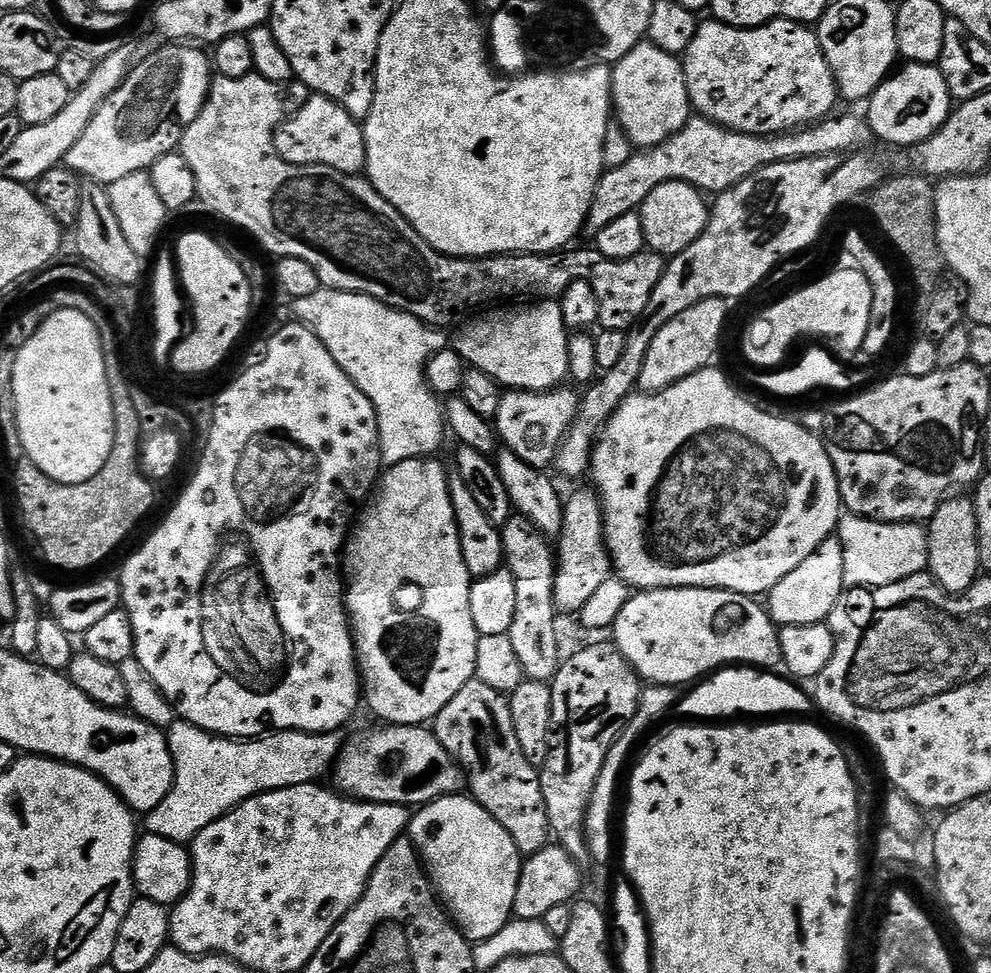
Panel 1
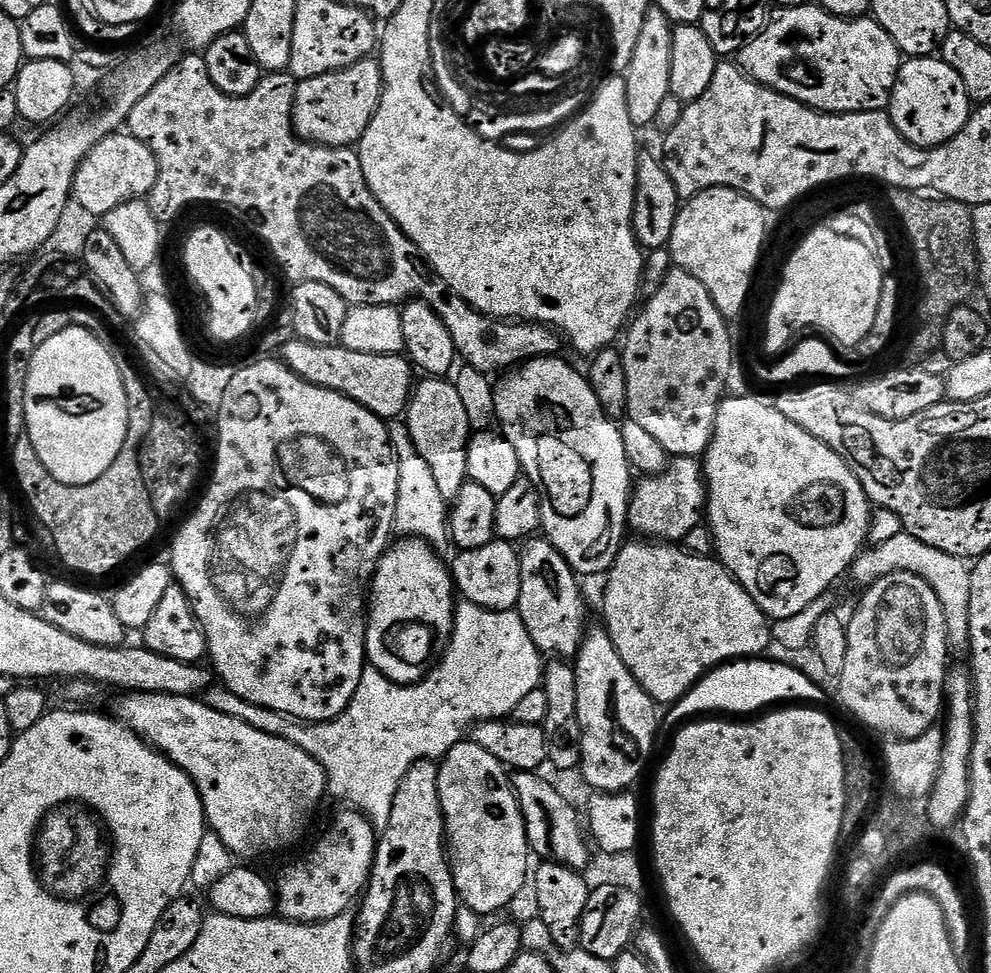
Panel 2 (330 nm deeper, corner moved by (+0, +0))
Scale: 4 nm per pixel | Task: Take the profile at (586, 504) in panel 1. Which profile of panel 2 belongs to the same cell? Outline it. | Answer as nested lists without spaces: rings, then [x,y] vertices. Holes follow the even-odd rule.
[[[677,456],[663,472],[656,476],[644,476],[633,487],[632,501],[628,503],[628,522],[631,531],[641,532],[641,537],[656,542],[682,542],[694,526],[705,523],[708,507],[708,486],[704,483],[704,470],[701,461],[695,456]]]

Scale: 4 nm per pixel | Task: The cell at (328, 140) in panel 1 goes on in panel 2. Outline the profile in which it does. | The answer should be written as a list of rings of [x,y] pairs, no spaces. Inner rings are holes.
[[[379,59],[359,60],[337,72],[301,80],[296,85],[292,107],[292,129],[301,140],[325,144],[327,148],[352,148],[359,145],[380,105],[384,75]]]

